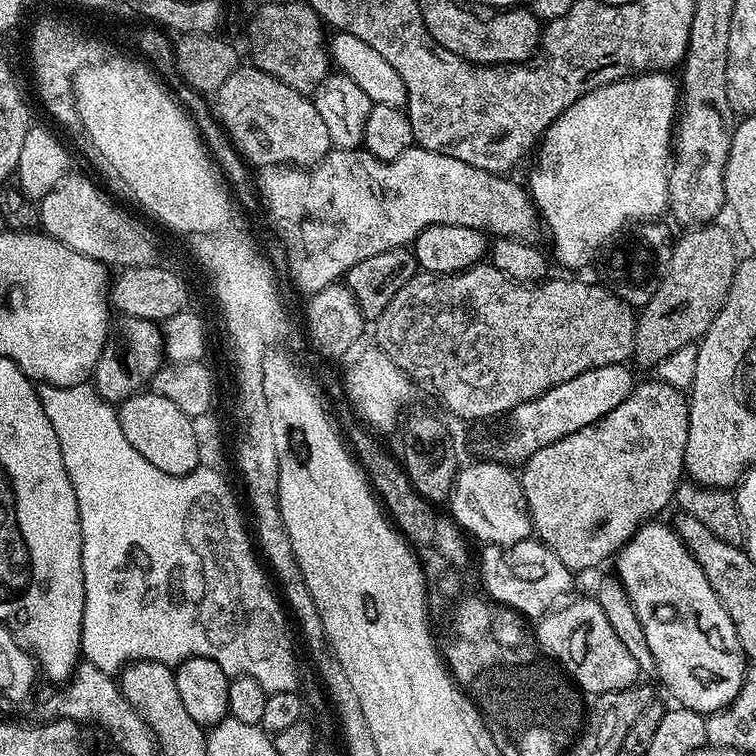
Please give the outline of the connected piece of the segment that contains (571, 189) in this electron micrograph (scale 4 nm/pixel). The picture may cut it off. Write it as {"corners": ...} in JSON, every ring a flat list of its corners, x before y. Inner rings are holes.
{"corners":[[653,70,637,75,635,78,616,80,612,84,600,84,582,98,578,98,578,102,574,102,566,109,544,133,542,143,538,148,540,157,537,158,536,165,533,166,528,180,526,179,526,187,532,200,536,203,536,210,540,214,546,232,548,228,548,236,552,239,553,253,551,252,551,255,554,260,554,255,556,255,556,260,562,267,586,267,596,255,598,255,597,257,601,255,602,249,609,241,619,237,625,231,626,226,635,226,641,222,652,222,663,217,660,215,665,215,668,212,668,169,674,159,674,129,678,115,678,84,675,79,671,80,668,76,671,75,667,71]]}

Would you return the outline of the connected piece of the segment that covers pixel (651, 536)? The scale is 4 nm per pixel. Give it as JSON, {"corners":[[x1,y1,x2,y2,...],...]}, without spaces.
{"corners":[[645,522,620,547,614,557,614,575,623,586,638,622,644,627,644,637,654,654,656,676,664,683,664,688,673,696,681,708,689,708,701,714,711,714,724,708,738,694,746,671,746,657,740,648,734,622,722,606,720,599,708,582,698,562,684,545,671,523]]}

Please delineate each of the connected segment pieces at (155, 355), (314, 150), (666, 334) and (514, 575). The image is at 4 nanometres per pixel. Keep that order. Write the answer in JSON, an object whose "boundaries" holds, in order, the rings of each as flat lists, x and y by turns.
{"boundaries":[[[125,316,121,324,111,329,108,341,102,346,102,354,92,371,91,383,96,393,109,404,119,405,121,400,141,391,155,376,165,359,161,325,154,320]],[[236,67,234,74,230,74,230,78,226,78,226,82,214,94,214,115,245,161,259,166,291,166,308,170,325,160,334,145,318,114,315,99,286,86,286,82,266,74,260,68,247,67]],[[713,222,710,224,705,224,698,228,689,228,683,234,684,237,677,239,672,246,672,261,670,266,666,270,666,274,662,278,662,282,658,286,658,290,654,294,654,298,650,298,650,302,643,305,639,309,638,315,636,317,636,347,634,349,634,360,635,363,649,364,649,366,658,365,664,358,672,354,676,350,686,346,687,344,696,344,701,336,706,334,706,330,710,326,710,322,714,322,714,318,718,314,718,310,722,310,722,306,726,302,728,297,728,291,732,289,732,279,736,273,736,266,738,263,738,255,736,256,736,244,732,241,732,236,724,228,719,228,719,223]],[[529,538,507,546,484,544,481,549,480,576,484,579,483,591,497,605,509,608,524,618,539,618,551,612,561,603,562,598,569,595,567,592,571,590,574,579,572,569,567,568,558,554,540,543,539,539]]]}

